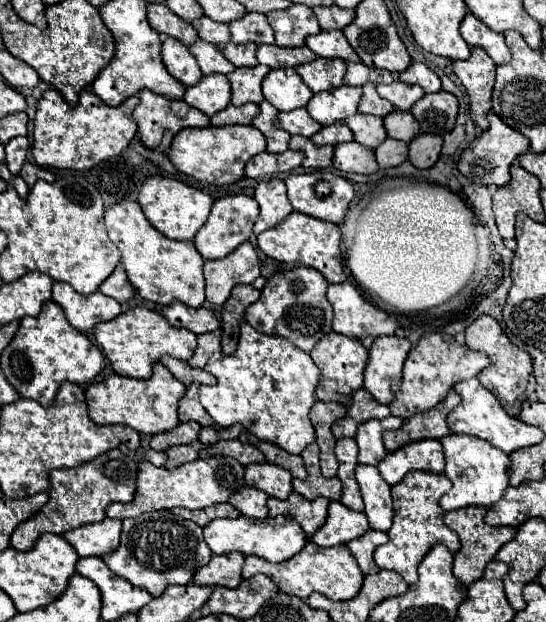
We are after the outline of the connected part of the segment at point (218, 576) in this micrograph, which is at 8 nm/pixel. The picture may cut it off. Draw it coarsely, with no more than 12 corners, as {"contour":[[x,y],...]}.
{"contour":[[240,552],[212,556],[192,582],[236,588],[242,580]]}

